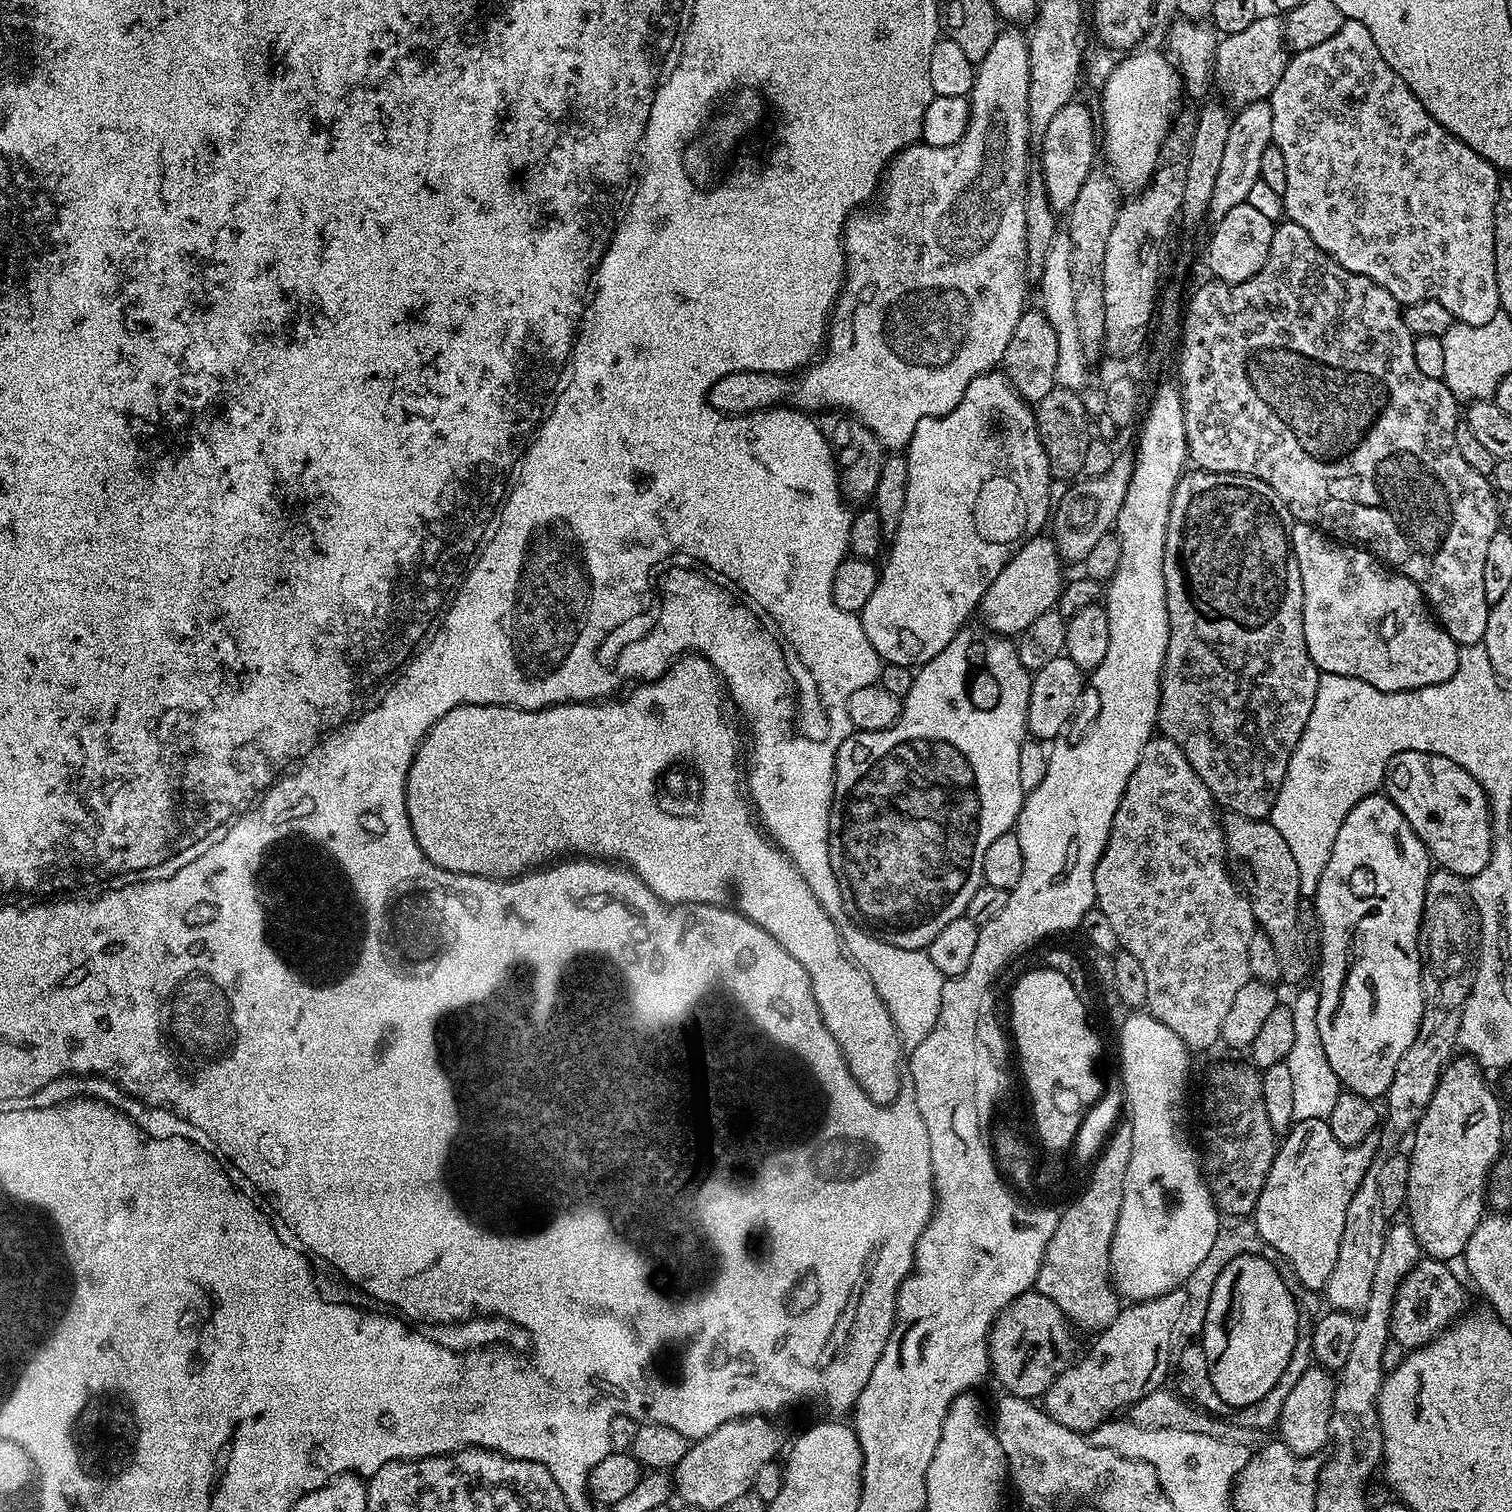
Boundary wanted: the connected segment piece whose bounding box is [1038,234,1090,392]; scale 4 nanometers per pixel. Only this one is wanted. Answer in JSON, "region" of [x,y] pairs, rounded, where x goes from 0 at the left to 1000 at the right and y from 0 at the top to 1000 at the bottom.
{"region":[[[699,155],[697,160],[694,160],[694,165],[692,168],[692,176],[689,179],[687,190],[688,190],[688,200],[687,199],[687,200],[689,202],[689,206],[697,216],[697,221],[700,221],[698,253],[700,256],[714,259],[720,256],[720,243],[721,243],[721,239],[720,235],[716,231],[716,224],[713,224],[713,213],[710,208],[710,192],[708,190],[708,165],[709,161],[705,155]]]}

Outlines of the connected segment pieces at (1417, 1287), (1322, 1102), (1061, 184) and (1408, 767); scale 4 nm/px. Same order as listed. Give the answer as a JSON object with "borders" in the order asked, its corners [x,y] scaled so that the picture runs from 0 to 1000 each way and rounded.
{"borders":[[[[940,832],[937,833],[934,840],[929,843],[921,864],[919,884],[920,886],[926,888],[929,893],[940,892],[941,889],[945,889],[953,881],[956,881],[962,876],[969,867],[968,862],[971,860],[970,856],[968,855],[969,847],[968,846],[966,847],[958,839],[960,838],[954,833]]],[[[862,652],[859,654],[857,662],[853,666],[856,671],[856,692],[853,692],[853,697],[851,703],[853,705],[853,711],[856,716],[856,741],[864,739],[876,740],[880,734],[882,734],[882,729],[885,729],[886,722],[882,707],[877,700],[877,694],[874,694],[874,687],[872,684],[872,663],[872,655],[870,653]]],[[[710,67],[702,70],[694,83],[692,83],[692,89],[687,91],[688,108],[687,113],[690,116],[693,124],[693,133],[700,142],[706,142],[708,136],[710,136],[710,131],[713,131],[713,126],[719,116],[723,112],[726,104],[726,82],[722,80],[722,74],[717,69]]],[[[935,495],[923,497],[915,510],[914,519],[952,573],[969,581],[977,579],[983,574],[988,555],[987,536],[979,518],[964,504]]]]}

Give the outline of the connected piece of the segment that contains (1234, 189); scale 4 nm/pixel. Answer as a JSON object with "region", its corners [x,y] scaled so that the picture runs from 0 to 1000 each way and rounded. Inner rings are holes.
{"region":[[[833,66],[819,72],[815,77],[813,90],[808,99],[808,110],[803,120],[803,127],[800,130],[798,145],[804,147],[811,144],[816,136],[825,134],[827,125],[833,119],[833,108],[835,101],[841,97],[842,89],[842,76],[838,66]]]}

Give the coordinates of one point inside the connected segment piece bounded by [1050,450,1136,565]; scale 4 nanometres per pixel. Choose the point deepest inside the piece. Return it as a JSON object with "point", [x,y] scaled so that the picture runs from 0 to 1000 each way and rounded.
{"point":[720,337]}

